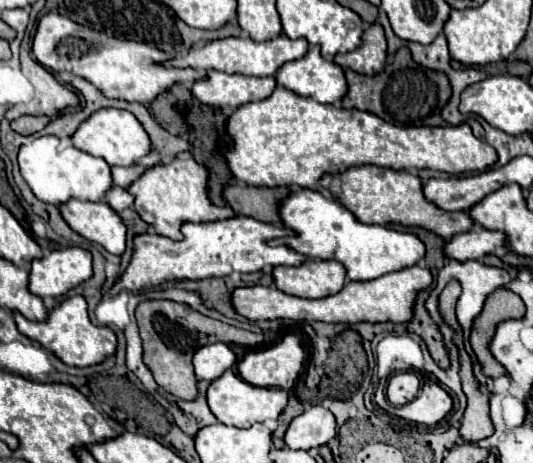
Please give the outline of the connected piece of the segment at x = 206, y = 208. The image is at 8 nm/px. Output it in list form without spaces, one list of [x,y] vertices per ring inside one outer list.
[[[179,153],[171,163],[149,167],[139,179],[135,179],[127,191],[135,197],[133,211],[159,235],[169,239],[181,239],[179,227],[183,221],[215,221],[235,215],[231,207],[215,207],[207,199],[207,169],[191,157],[191,153]]]

